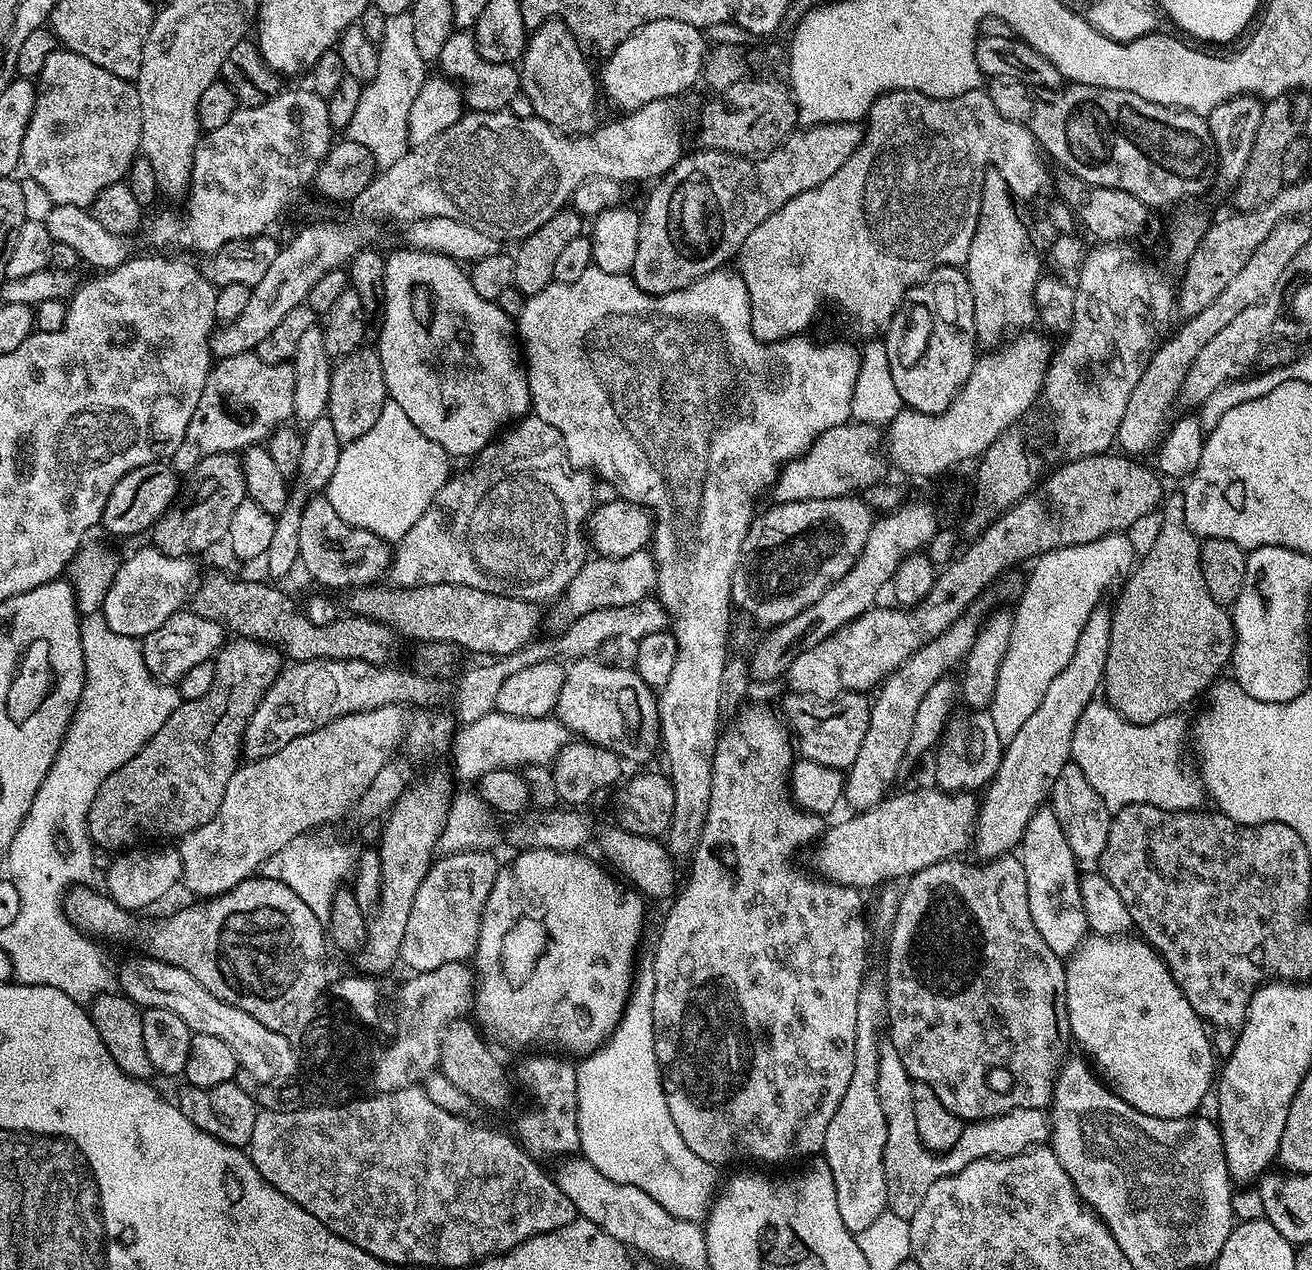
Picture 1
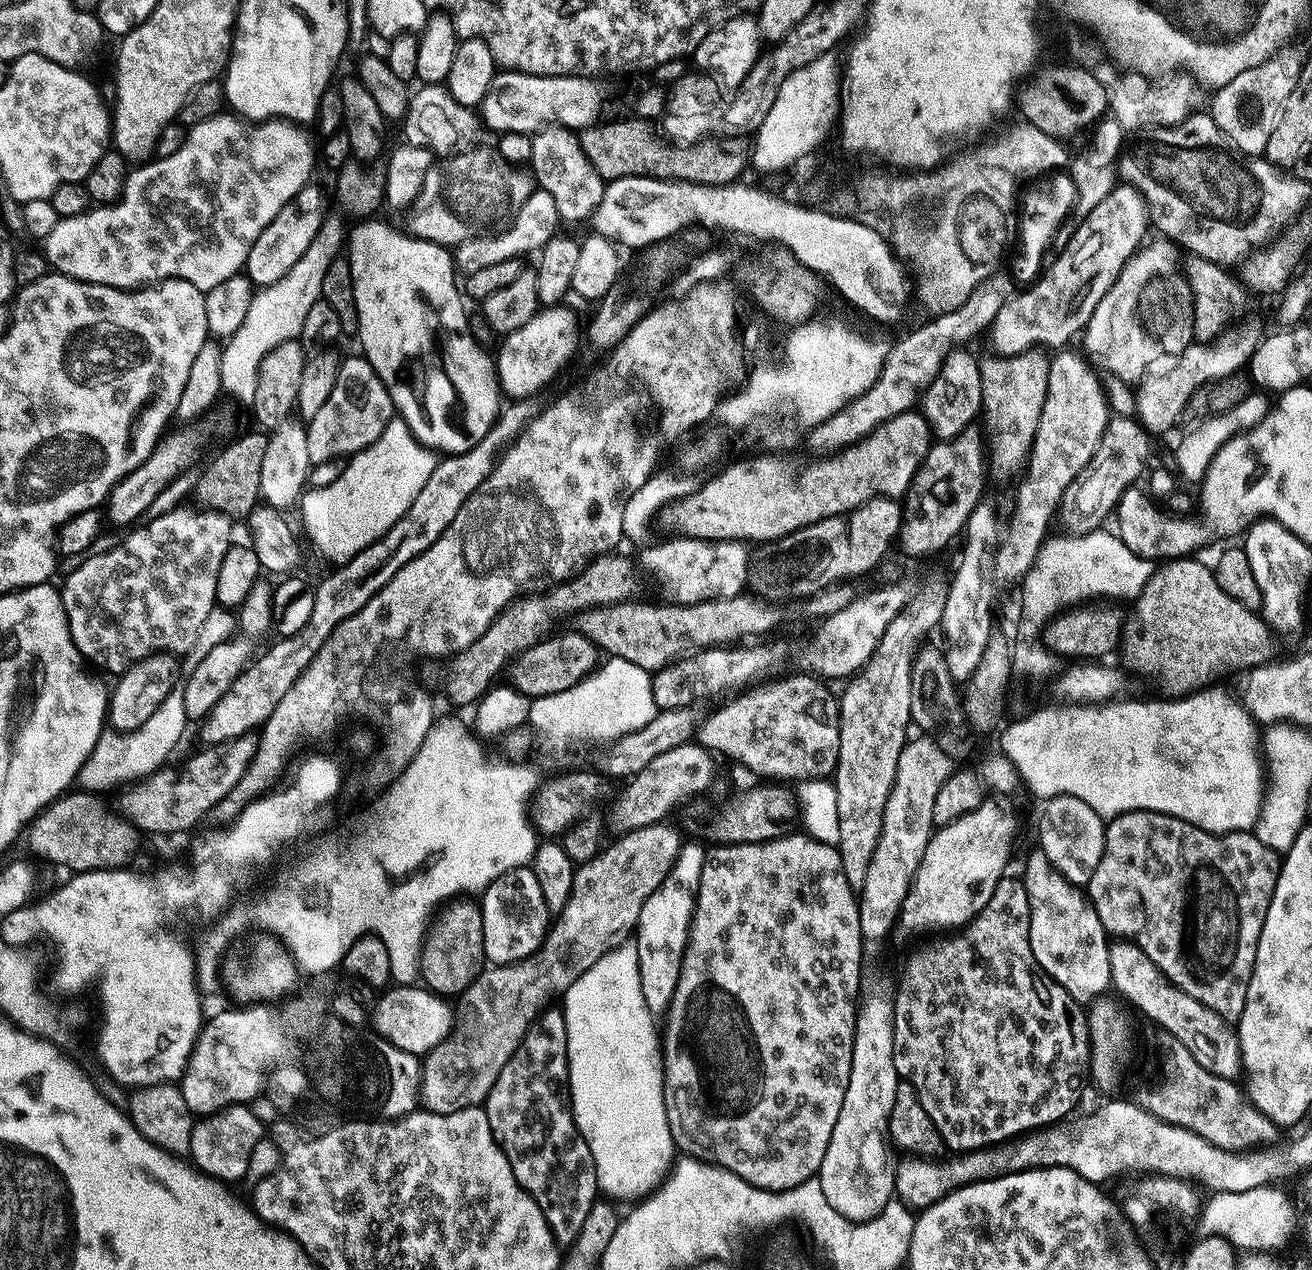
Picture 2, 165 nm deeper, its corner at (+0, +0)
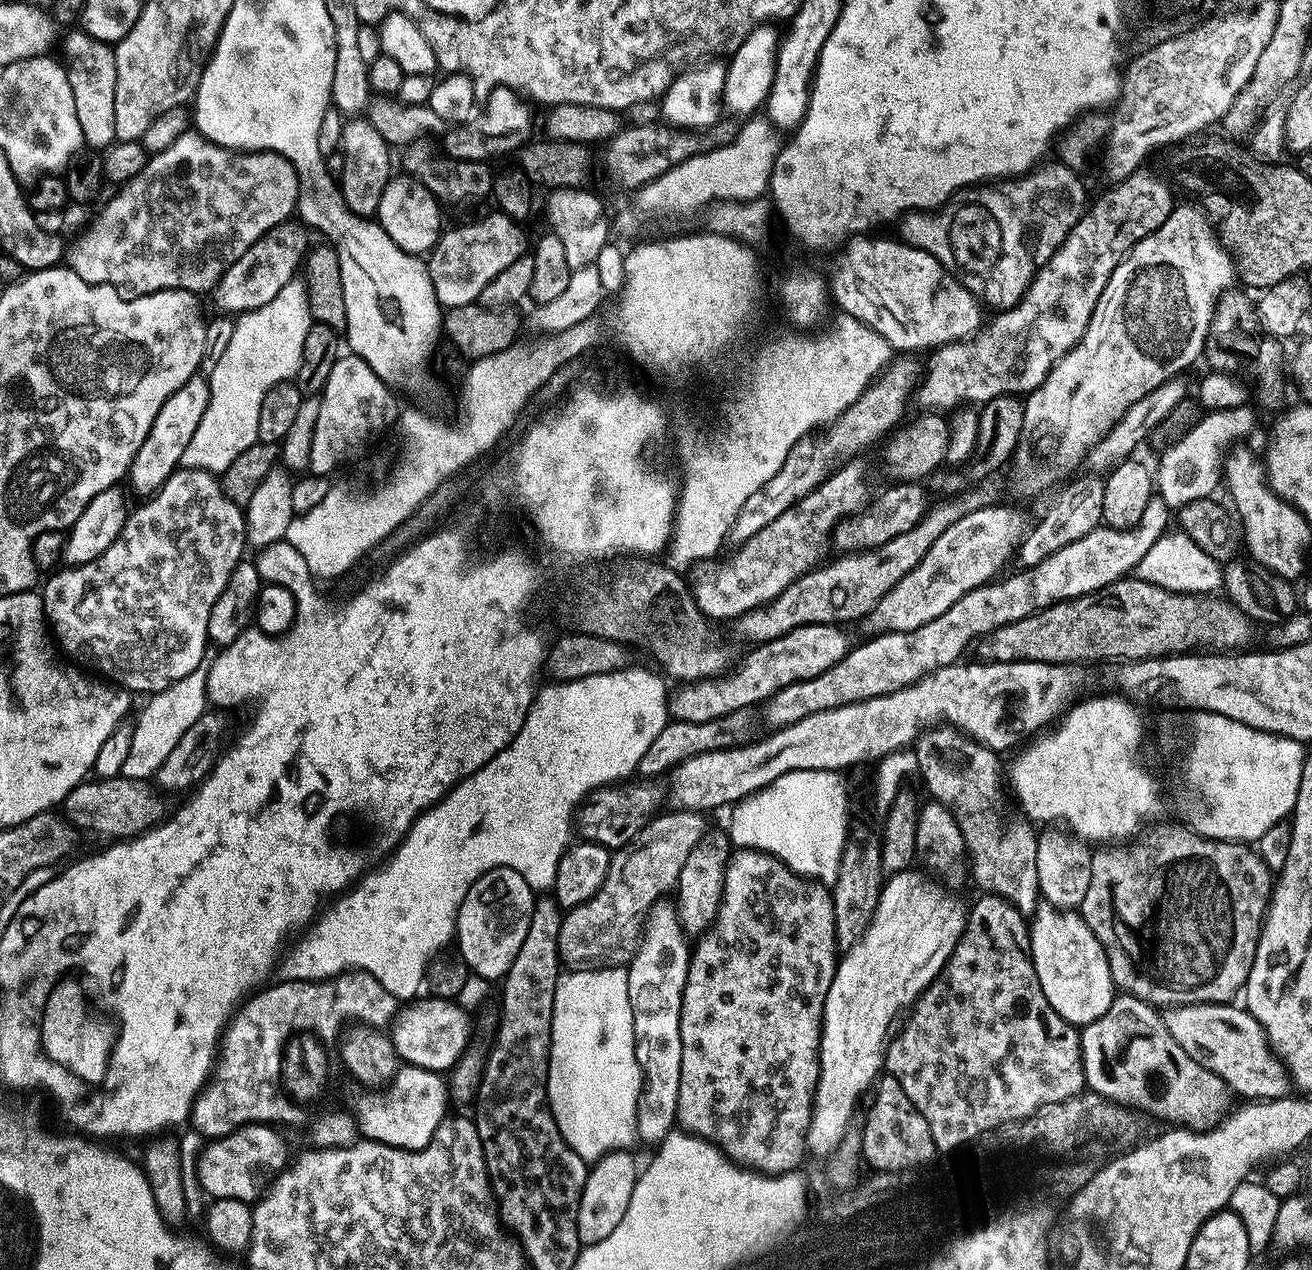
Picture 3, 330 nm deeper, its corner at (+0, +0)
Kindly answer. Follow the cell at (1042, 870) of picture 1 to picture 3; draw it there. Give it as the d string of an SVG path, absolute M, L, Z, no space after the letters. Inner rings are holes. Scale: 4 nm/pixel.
M1040 906L1037 907L1034 915L1030 920L1030 955L1032 957L1032 965L1034 970L1038 974L1038 982L1042 986L1042 994L1046 994L1046 1002L1050 1002L1052 1009L1060 1015L1067 1024L1073 1026L1085 1026L1094 1022L1096 1019L1101 1018L1106 1013L1106 1010L1110 1009L1110 1004L1114 997L1114 985L1112 982L1110 970L1107 966L1107 955L1103 952L1103 947L1100 945L1098 936L1088 928L1086 922L1080 916L1079 911L1076 910L1061 910L1051 906Z

